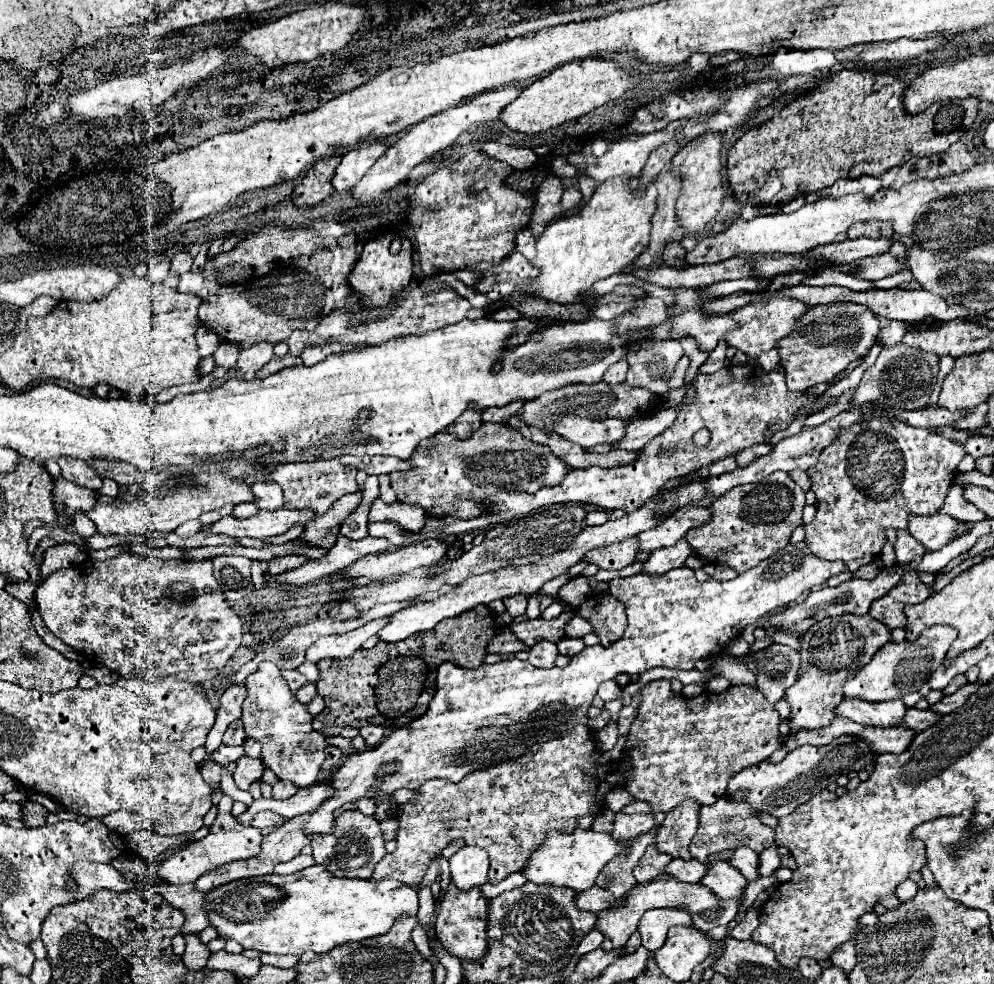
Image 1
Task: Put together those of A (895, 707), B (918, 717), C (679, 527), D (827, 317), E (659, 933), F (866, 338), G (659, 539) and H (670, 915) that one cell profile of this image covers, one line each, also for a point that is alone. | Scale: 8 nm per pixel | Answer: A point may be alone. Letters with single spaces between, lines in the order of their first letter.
A
B
C G
D F
E H

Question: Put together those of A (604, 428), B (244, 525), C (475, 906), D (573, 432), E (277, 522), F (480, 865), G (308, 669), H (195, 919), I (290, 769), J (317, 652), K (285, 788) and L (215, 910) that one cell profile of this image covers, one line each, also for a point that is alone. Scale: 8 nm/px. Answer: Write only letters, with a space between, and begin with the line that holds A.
A D
B E
C
F
G
H
I
J
K
L

